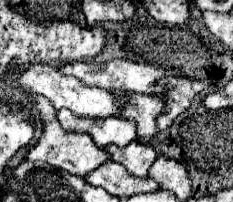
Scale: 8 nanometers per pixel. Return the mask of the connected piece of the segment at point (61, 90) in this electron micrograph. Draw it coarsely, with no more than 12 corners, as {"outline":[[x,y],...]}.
{"outline":[[32,64],[16,78],[26,94],[46,96],[56,110],[108,118],[124,98]]}

